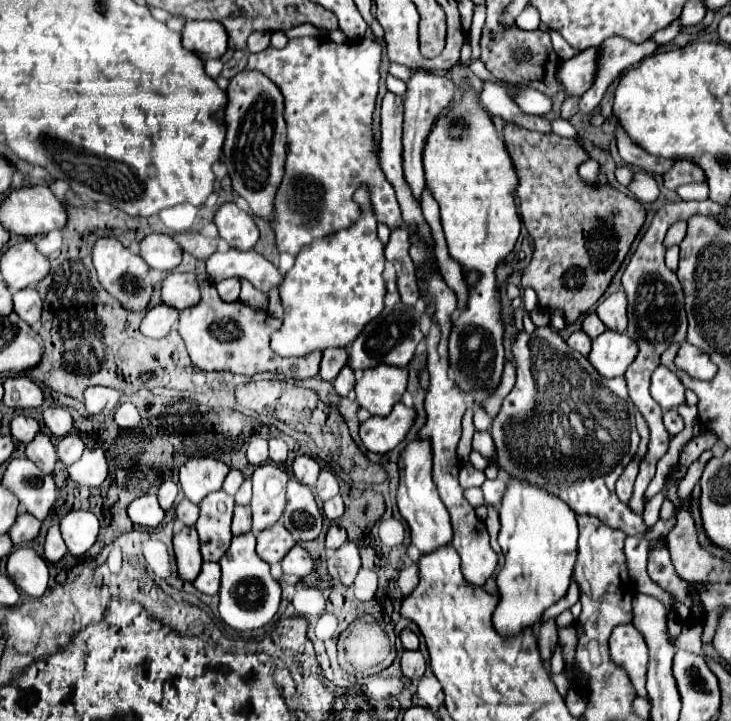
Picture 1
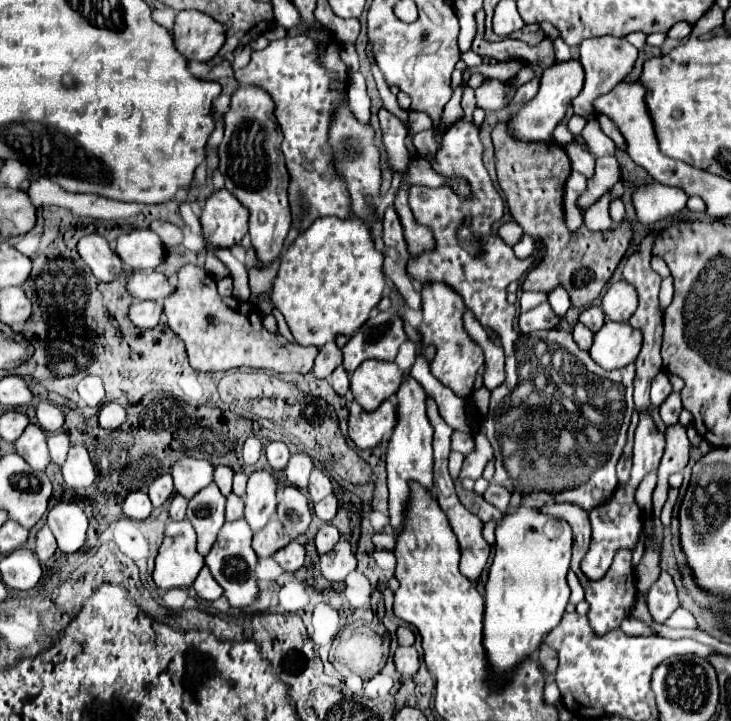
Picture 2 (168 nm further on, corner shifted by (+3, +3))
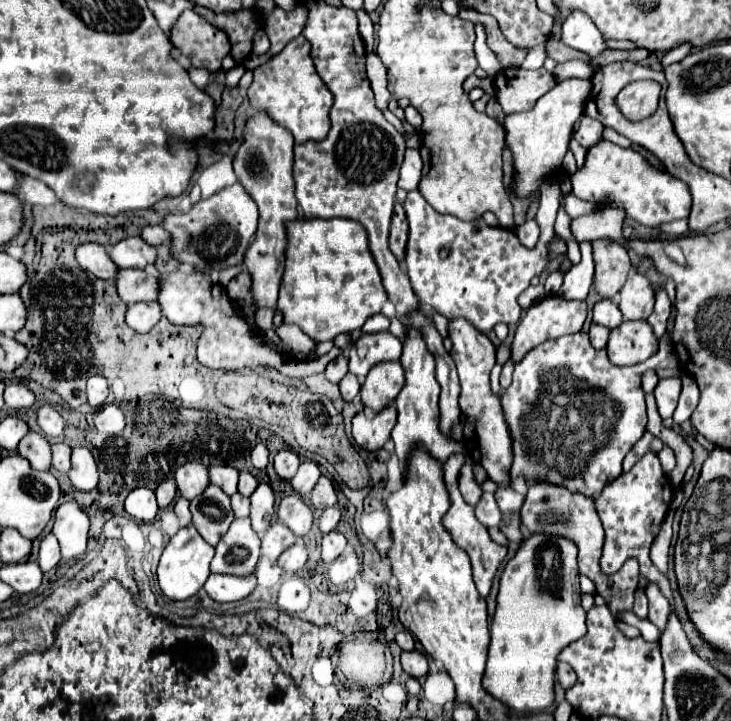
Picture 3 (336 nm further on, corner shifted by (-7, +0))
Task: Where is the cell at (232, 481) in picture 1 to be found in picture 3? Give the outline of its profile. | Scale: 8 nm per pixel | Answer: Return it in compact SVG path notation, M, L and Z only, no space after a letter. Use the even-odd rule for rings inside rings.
M217 465L209 469L209 479L211 483L219 485L227 495L237 493L237 481L239 481L239 471L229 467L229 465Z

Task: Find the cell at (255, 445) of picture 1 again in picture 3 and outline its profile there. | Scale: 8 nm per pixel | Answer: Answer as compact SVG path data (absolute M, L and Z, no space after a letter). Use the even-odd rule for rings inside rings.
M263 443L255 445L255 449L251 451L251 459L253 459L253 465L255 465L257 469L265 469L267 457L269 457L269 451L267 451L267 447L265 447Z

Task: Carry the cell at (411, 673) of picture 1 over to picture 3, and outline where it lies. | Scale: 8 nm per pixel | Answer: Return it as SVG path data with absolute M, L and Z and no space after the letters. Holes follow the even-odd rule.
M415 649L401 653L401 665L403 665L403 671L409 673L411 677L423 677L429 671L429 663L427 663L425 655Z

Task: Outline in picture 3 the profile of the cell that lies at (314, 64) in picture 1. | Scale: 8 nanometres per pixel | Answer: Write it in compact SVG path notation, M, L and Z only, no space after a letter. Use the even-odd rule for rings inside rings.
M303 35L289 41L281 53L257 67L253 73L253 83L247 89L253 111L267 111L273 121L287 127L295 137L295 145L305 141L323 141L327 137L333 95L323 79L317 75L311 59L311 45Z

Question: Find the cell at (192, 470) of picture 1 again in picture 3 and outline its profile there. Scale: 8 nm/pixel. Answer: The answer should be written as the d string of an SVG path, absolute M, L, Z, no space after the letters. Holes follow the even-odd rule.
M185 463L177 469L175 481L179 487L179 493L185 499L195 499L201 495L203 489L209 485L209 475L207 475L207 465L203 463Z

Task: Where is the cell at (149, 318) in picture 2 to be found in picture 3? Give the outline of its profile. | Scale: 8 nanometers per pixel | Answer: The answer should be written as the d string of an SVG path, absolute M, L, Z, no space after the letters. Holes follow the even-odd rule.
M157 301L153 303L133 303L127 309L127 325L137 333L151 331L161 319L161 307Z

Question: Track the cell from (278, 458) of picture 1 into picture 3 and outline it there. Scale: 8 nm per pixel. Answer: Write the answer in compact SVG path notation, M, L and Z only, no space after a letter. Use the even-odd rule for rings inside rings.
M283 449L275 455L273 465L275 465L275 471L281 479L291 479L295 475L297 467L299 467L299 457L297 457L297 453L293 453L289 449Z

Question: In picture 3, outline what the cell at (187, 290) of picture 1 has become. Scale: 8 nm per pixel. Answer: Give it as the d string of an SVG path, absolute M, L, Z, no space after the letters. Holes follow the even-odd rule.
M121 269L117 277L117 291L127 305L157 301L159 283L161 279L155 269Z

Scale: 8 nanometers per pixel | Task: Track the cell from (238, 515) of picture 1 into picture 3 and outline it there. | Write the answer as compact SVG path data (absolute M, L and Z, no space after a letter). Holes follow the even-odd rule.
M235 493L231 497L231 505L233 505L235 517L249 517L249 497L243 497L243 495Z

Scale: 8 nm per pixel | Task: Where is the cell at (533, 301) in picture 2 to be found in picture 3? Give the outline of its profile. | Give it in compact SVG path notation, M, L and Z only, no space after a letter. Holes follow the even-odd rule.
M559 271L551 273L551 275L547 277L547 281L545 281L545 295L557 295L561 283L563 283L563 275L561 275Z

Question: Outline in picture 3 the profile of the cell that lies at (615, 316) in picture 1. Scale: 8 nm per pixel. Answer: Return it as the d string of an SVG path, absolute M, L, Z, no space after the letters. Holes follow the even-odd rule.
M631 275L619 291L619 309L623 319L647 319L653 311L653 303L653 287L643 275Z

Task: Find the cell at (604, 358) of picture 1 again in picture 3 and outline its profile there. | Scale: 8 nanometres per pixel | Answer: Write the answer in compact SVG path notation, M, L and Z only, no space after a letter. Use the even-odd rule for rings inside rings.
M623 321L611 331L607 355L619 367L635 365L649 359L657 351L657 337L647 321Z

